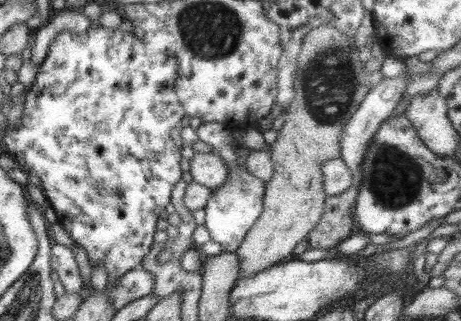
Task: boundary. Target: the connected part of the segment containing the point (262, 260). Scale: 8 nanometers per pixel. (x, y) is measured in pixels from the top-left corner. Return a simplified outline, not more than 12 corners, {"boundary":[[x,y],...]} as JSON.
{"boundary":[[354,36],[303,38],[240,277],[293,257],[369,91]]}

